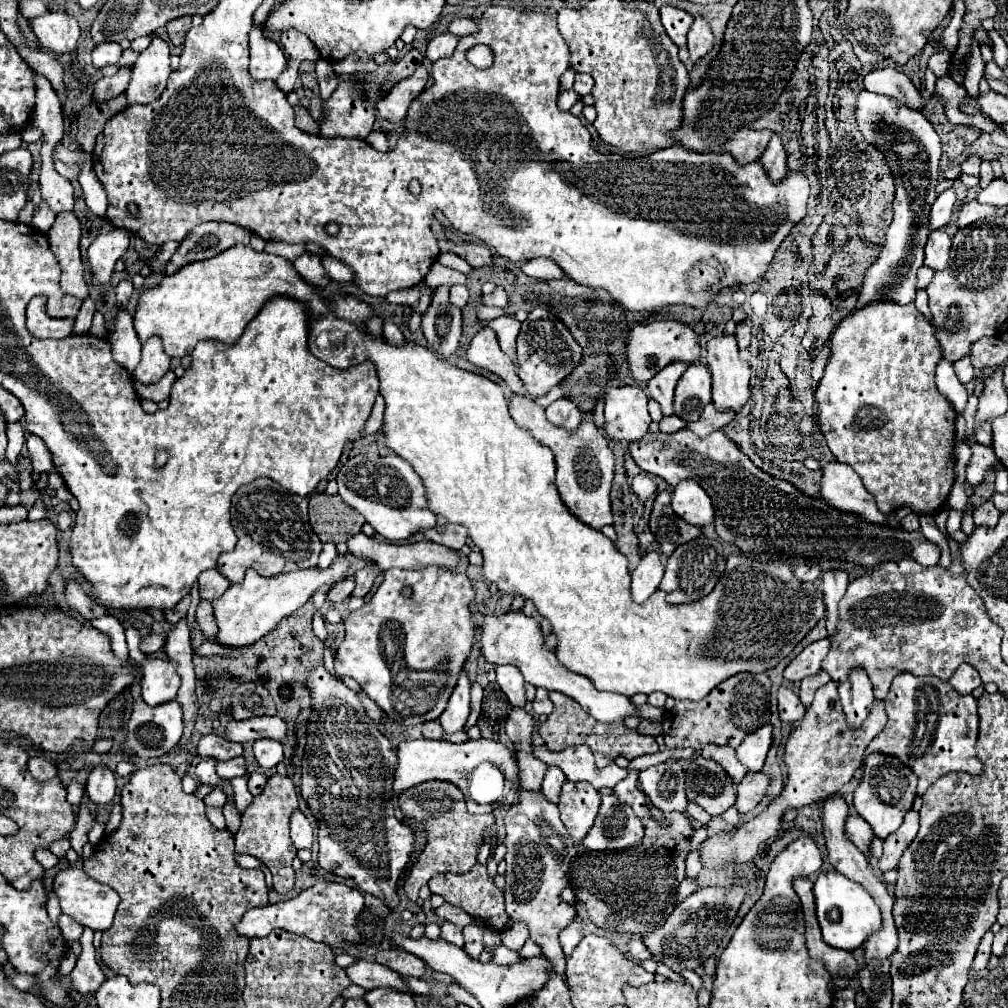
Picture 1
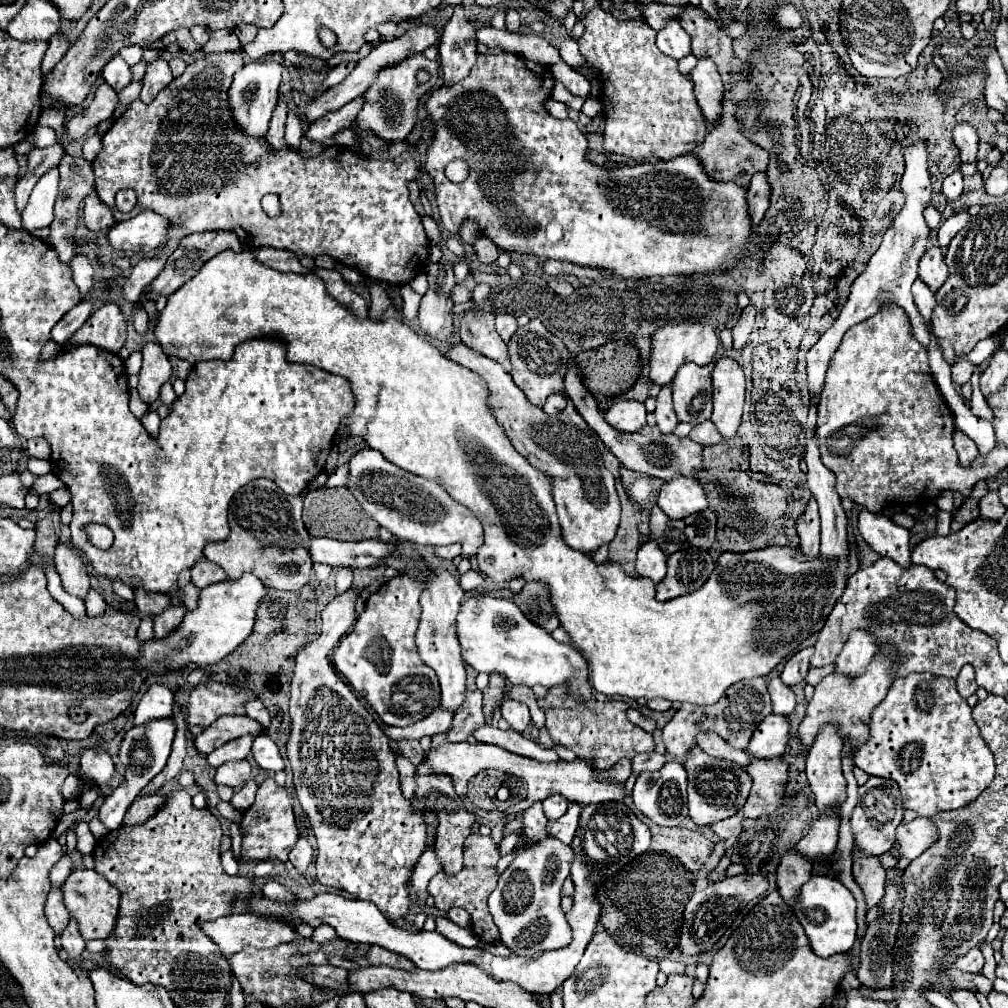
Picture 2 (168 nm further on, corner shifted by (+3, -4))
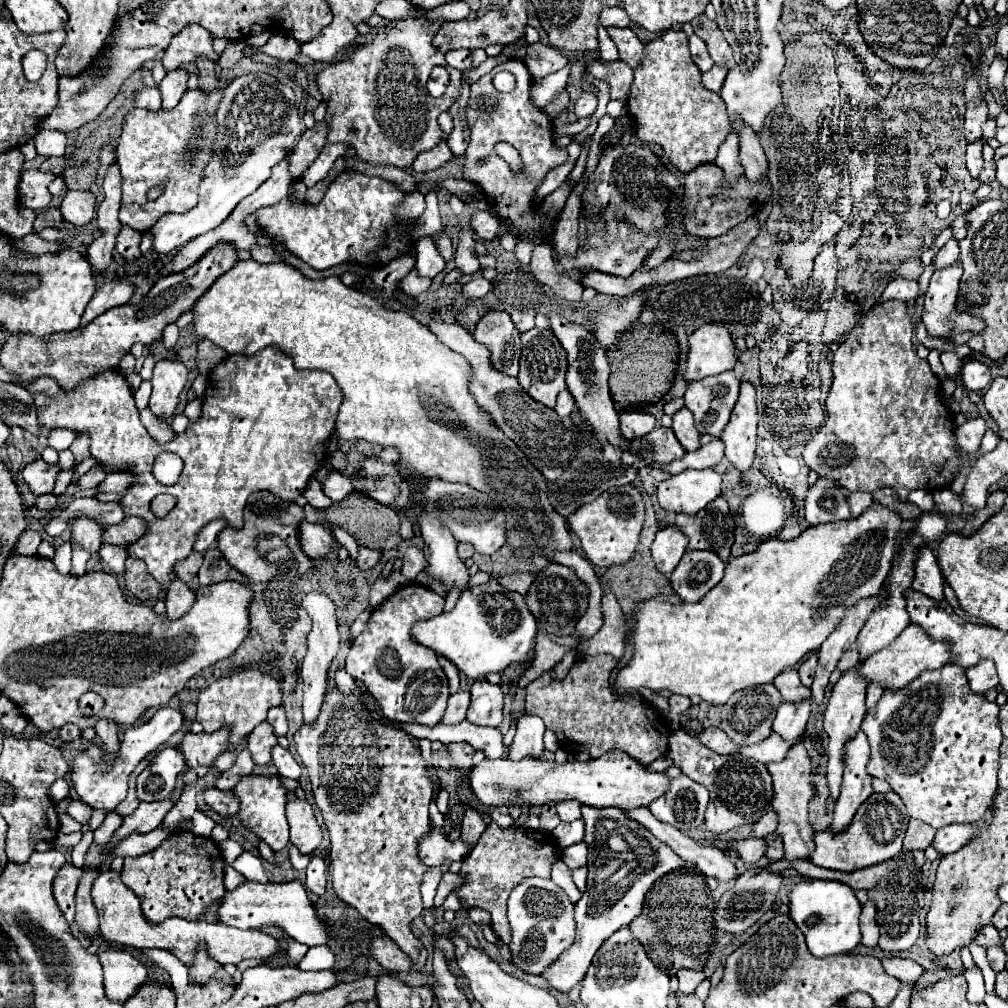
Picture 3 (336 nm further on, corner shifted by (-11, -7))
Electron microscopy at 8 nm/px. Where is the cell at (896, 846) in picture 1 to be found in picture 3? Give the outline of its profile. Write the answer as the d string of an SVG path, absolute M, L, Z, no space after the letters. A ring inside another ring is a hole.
M987 810L987 816L983 820L977 820L975 824L951 824L951 826L945 826L945 828L939 828L935 838L933 838L933 848L943 856L943 854L951 854L959 848L963 848L963 844L967 844L967 840L975 834L975 832L981 832L983 828L987 828L989 824L989 810Z

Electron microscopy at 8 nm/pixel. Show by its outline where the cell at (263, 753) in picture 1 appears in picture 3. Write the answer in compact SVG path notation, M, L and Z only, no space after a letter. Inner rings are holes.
M279 744L271 750L273 756L273 764L279 770L279 776L287 776L287 778L299 778L301 776L301 766L297 764L297 760L293 758L293 754L287 748L281 748Z

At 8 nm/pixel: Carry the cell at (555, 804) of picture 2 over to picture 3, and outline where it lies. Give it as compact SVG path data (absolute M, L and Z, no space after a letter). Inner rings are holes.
M575 800L557 804L557 814L563 822L573 822L573 820L581 818L581 804L575 804Z

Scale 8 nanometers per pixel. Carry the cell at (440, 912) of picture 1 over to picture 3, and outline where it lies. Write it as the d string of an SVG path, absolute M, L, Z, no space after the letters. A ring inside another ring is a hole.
M471 908L469 910L469 920L477 926L487 926L491 922L491 916L487 910L481 910L481 908Z

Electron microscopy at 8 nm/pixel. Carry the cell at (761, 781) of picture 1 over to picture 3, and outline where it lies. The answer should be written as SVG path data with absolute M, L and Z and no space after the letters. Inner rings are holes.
M799 742L789 748L787 756L781 762L771 762L767 764L767 770L773 776L773 812L777 814L779 826L777 832L783 838L783 848L785 848L785 860L807 860L811 858L815 850L813 842L813 828L809 826L807 820L807 804L813 796L813 786L811 786L811 760L805 752L805 746Z

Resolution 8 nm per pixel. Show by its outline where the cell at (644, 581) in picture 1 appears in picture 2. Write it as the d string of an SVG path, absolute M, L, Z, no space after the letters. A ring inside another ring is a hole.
M645 541L637 551L637 573L641 577L653 579L653 583L659 583L665 577L667 571L667 557L657 545L657 541Z

